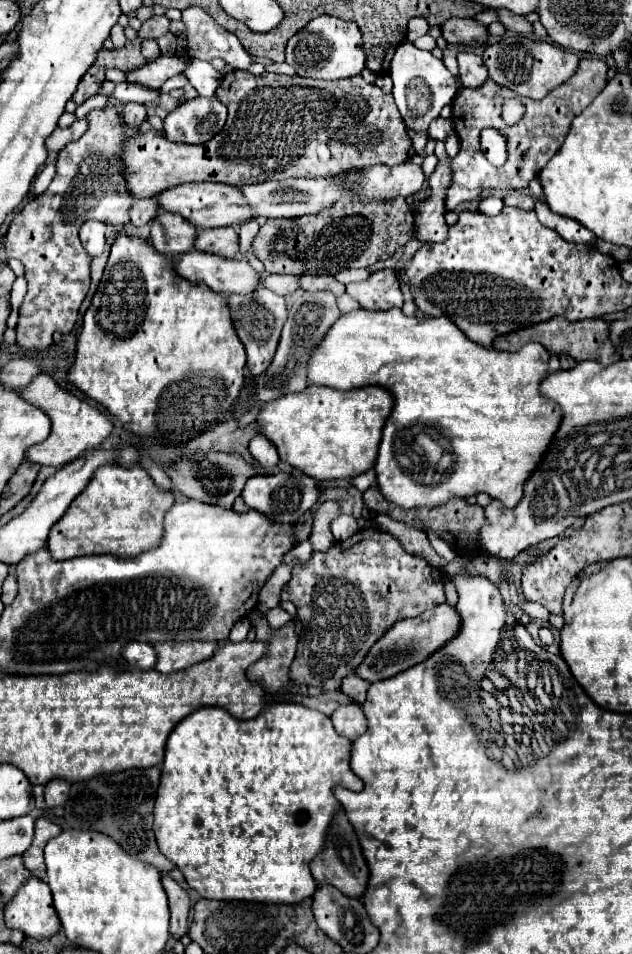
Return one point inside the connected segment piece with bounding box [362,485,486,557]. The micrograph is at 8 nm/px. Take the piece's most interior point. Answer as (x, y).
(460, 529)

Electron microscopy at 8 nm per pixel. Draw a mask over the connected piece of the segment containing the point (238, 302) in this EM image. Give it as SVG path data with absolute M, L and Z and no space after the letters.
M258 287L256 291L252 291L248 295L228 295L226 305L228 305L230 315L232 315L232 325L240 337L242 345L246 347L246 353L248 353L246 369L254 377L262 375L274 359L274 351L276 351L278 339L280 339L280 331L282 331L282 325L288 317L284 297L280 297L268 289Z

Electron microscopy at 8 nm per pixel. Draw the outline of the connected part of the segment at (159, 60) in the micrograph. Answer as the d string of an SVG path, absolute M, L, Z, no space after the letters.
M162 53L154 61L144 63L142 67L128 71L126 81L128 83L140 83L150 89L160 89L166 79L184 73L188 69L190 57L180 55L180 53Z

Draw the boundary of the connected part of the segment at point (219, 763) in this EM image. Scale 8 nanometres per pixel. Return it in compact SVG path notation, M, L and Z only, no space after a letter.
M274 703L266 707L260 715L248 721L238 721L234 719L228 711L218 709L218 707L204 707L194 711L192 715L184 717L172 735L168 737L166 743L166 757L162 765L162 779L156 795L156 805L154 805L154 835L158 841L160 851L164 853L166 859L170 859L184 875L186 883L200 893L200 897L208 899L220 899L220 901L260 901L260 903L290 903L296 905L308 897L314 895L318 889L316 883L312 883L310 875L310 863L320 851L324 851L326 843L326 831L332 823L332 819L342 811L342 805L334 797L332 789L336 785L342 785L346 789L362 791L364 783L360 777L356 777L350 769L350 739L344 739L338 735L332 727L330 717L322 715L320 711L306 709L304 705L298 703Z

